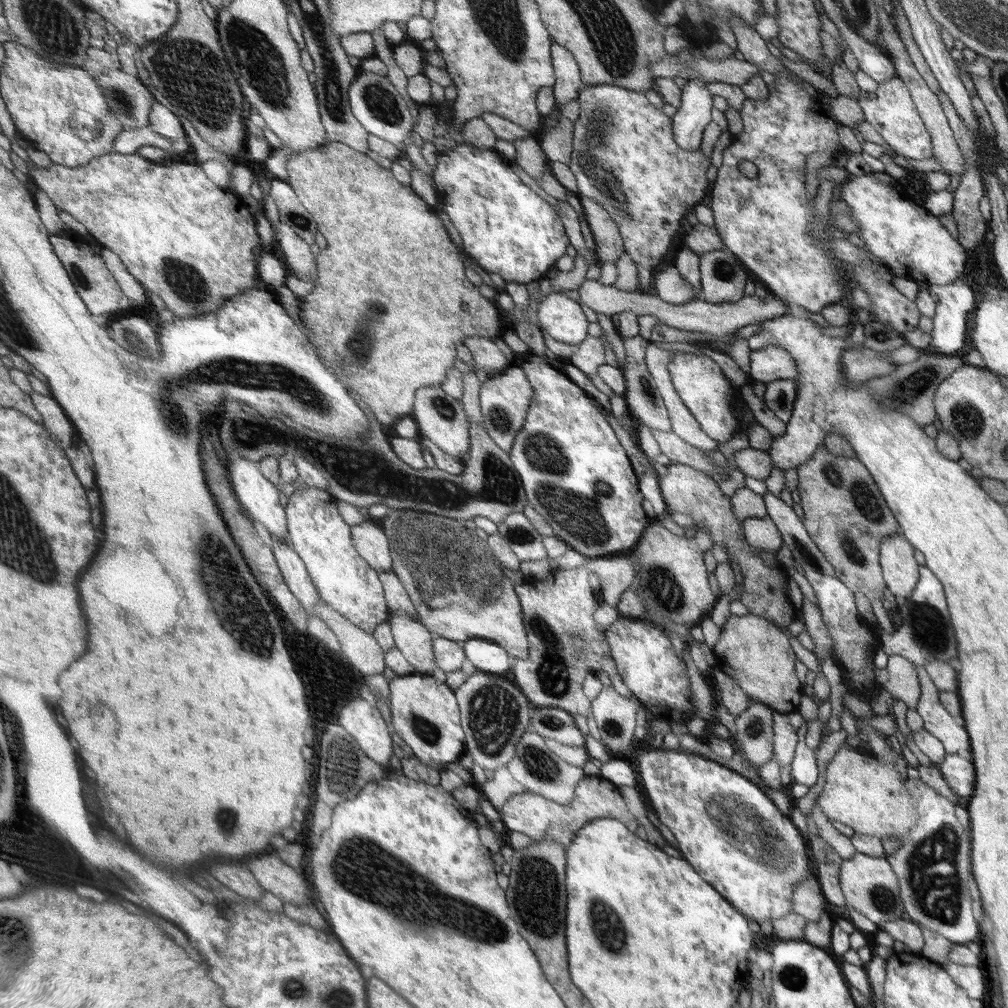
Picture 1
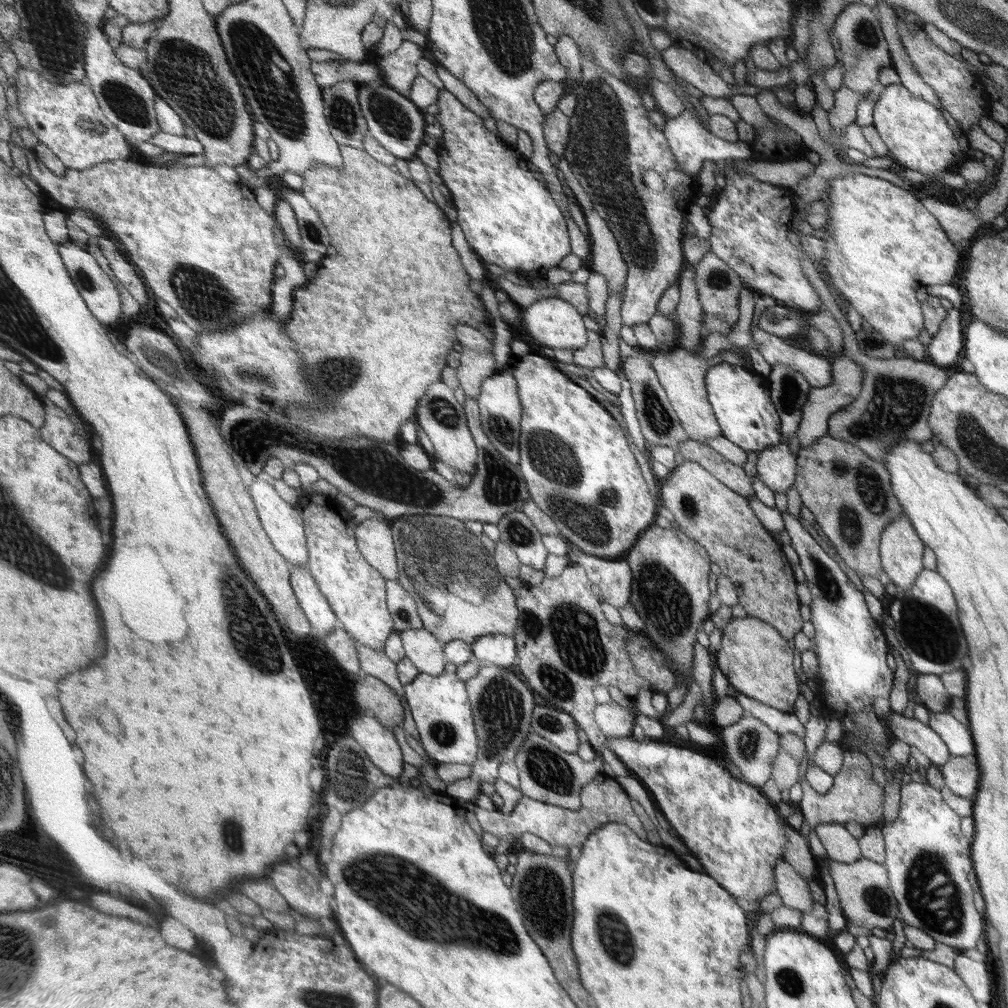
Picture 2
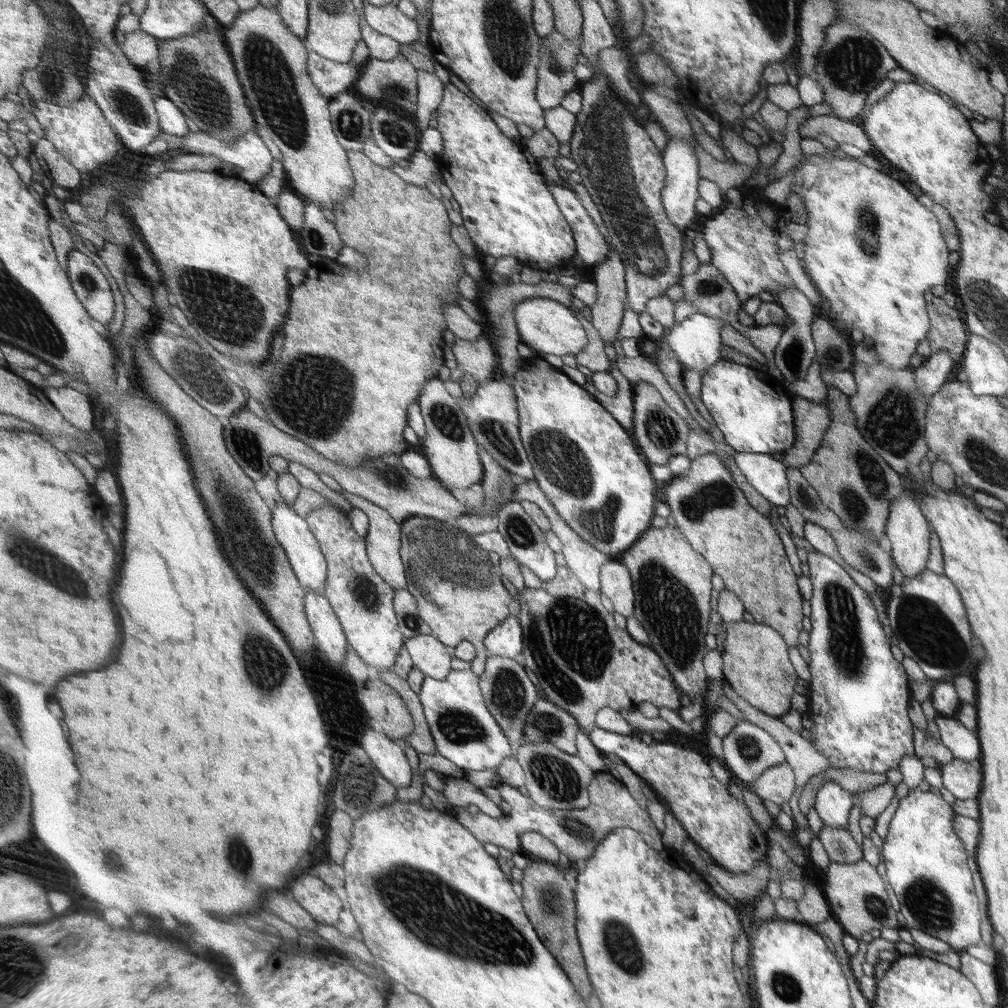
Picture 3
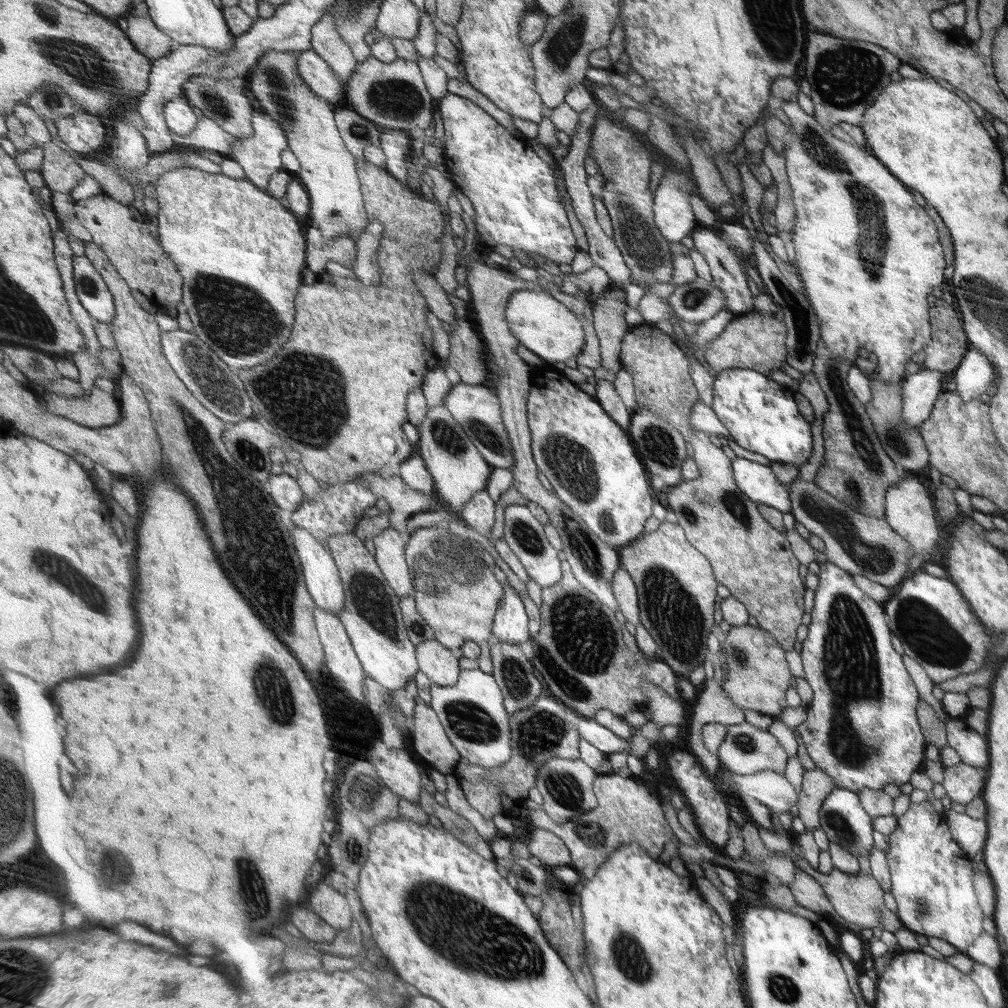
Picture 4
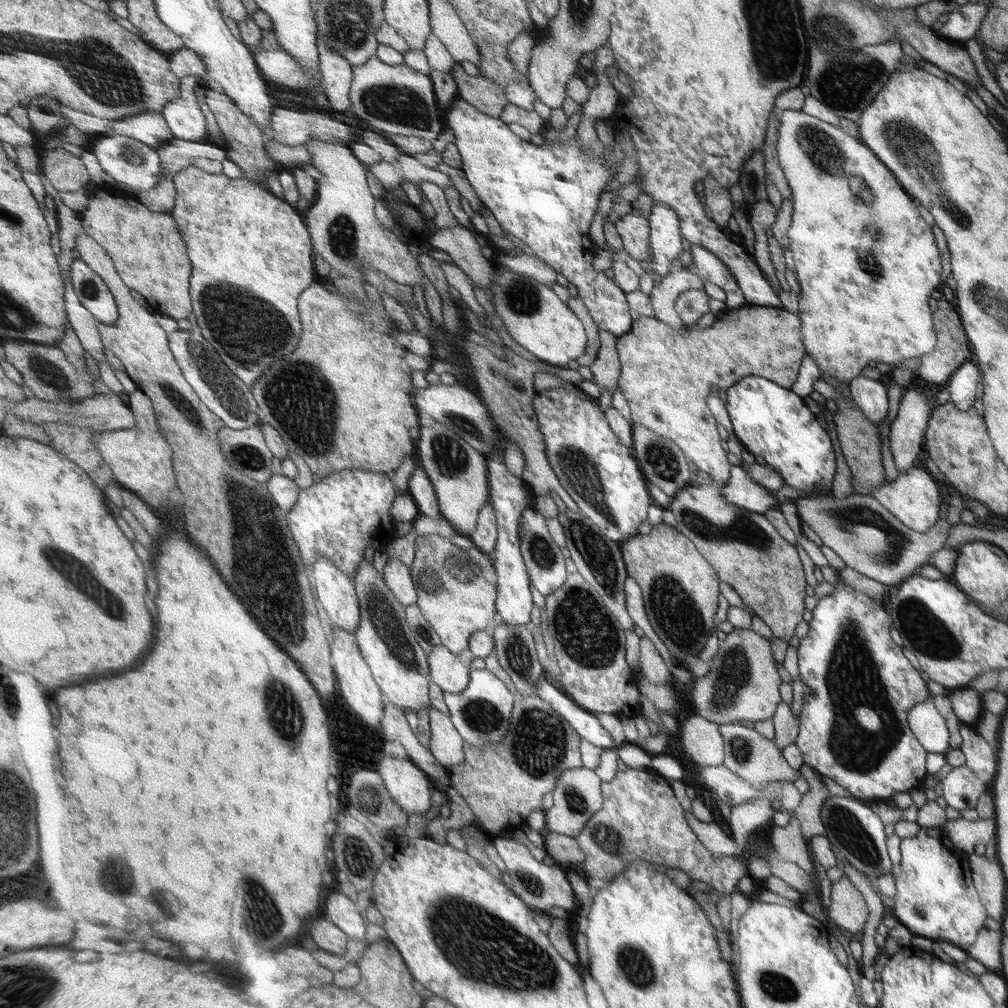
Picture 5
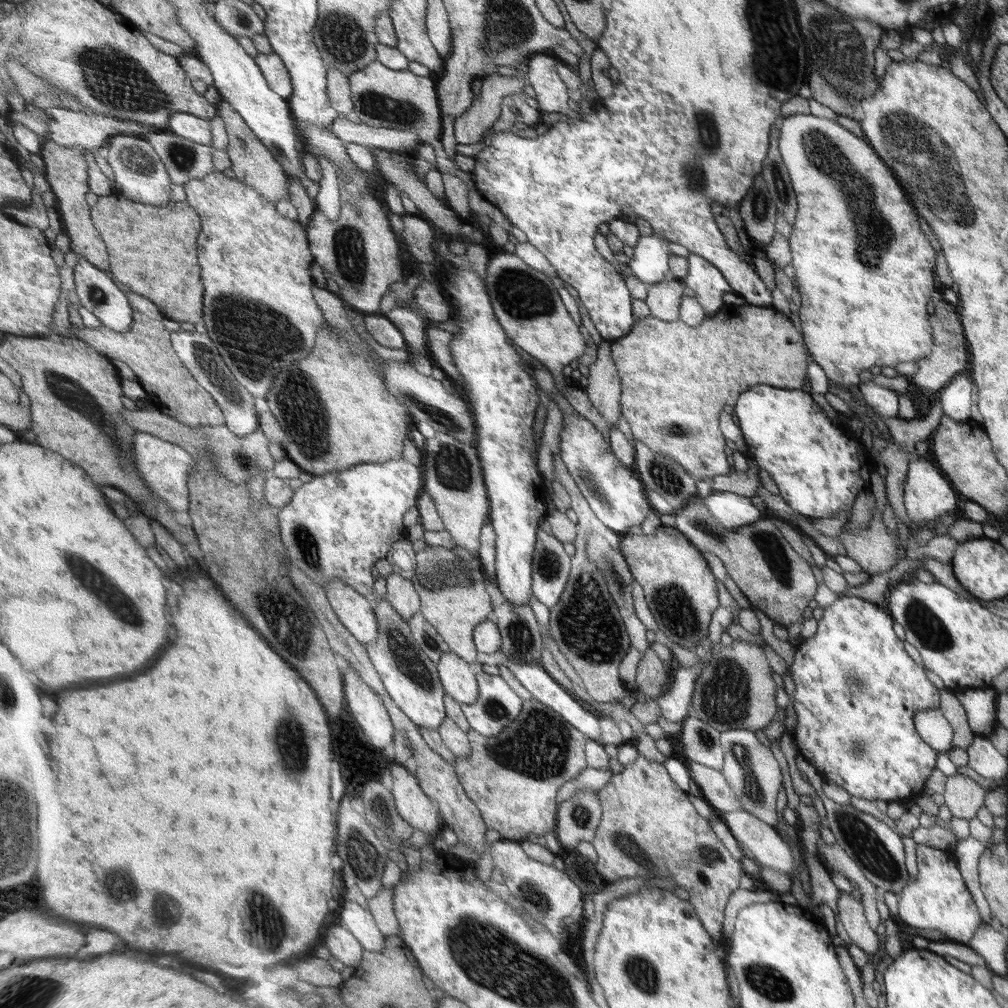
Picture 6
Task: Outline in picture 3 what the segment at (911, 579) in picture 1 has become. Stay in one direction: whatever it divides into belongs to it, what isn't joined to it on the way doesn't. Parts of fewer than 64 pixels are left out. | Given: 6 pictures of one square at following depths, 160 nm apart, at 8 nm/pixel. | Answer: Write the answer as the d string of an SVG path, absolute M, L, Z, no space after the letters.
M904 495L893 501L890 506L890 515L886 523L886 537L889 542L887 551L894 566L903 574L905 580L913 578L926 569L926 558L929 554L930 524L917 508L915 500Z

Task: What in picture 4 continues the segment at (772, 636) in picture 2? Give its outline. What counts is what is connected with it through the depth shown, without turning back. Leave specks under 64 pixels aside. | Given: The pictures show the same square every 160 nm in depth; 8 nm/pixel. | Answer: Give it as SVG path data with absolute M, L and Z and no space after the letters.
M745 624L731 627L722 640L727 664L726 682L722 682L722 687L733 704L741 710L754 710L771 718L778 716L786 707L785 691L789 688L791 672L774 635L759 626Z

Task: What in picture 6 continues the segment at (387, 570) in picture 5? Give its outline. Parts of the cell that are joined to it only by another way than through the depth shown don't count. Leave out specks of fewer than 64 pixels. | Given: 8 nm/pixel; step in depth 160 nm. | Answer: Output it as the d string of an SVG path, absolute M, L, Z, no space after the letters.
M395 572L387 576L386 600L407 620L413 618L422 609L422 599L412 579L403 578Z

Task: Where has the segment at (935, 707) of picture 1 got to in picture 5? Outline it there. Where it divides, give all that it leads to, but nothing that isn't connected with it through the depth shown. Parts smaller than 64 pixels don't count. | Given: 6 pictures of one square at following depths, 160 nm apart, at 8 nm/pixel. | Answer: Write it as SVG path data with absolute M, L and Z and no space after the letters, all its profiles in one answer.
M961 724L959 728L961 744L958 748L964 756L964 765L974 773L990 773L992 778L997 772L998 761L995 749L973 729L972 726Z

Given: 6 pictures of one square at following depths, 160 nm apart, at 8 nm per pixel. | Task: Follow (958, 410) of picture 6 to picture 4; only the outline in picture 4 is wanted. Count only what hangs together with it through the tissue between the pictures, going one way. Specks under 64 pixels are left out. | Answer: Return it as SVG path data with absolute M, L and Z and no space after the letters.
M973 346L968 347L954 371L953 382L963 401L985 394L998 373L987 355Z

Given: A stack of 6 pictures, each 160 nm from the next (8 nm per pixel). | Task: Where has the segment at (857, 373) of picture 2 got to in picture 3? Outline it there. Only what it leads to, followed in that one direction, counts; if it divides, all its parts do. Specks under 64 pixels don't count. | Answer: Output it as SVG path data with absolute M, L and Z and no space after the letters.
M827 396L824 403L816 403L801 397L793 397L793 444L777 460L785 468L799 470L809 464L815 454L824 432L830 425L830 410Z

